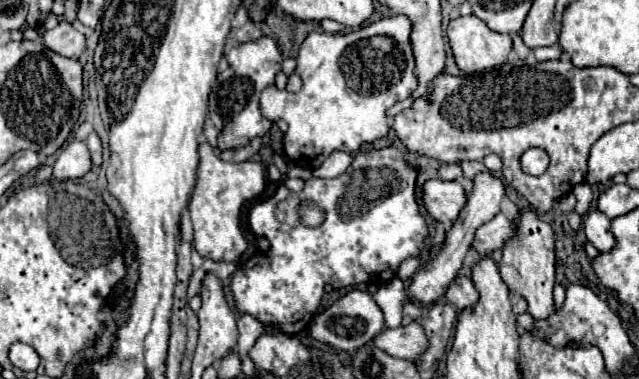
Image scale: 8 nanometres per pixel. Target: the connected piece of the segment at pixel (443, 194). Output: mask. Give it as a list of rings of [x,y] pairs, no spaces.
[[[426,180],[422,184],[422,202],[436,222],[450,228],[466,202],[466,190],[458,182]]]

